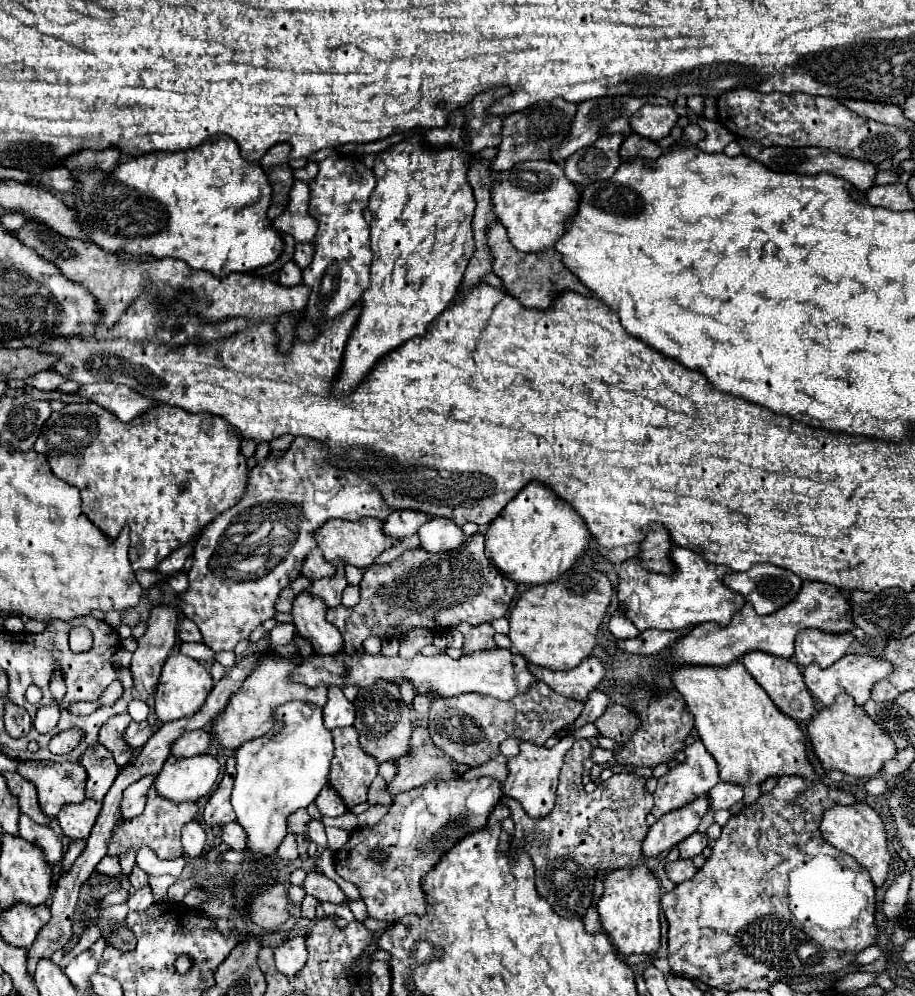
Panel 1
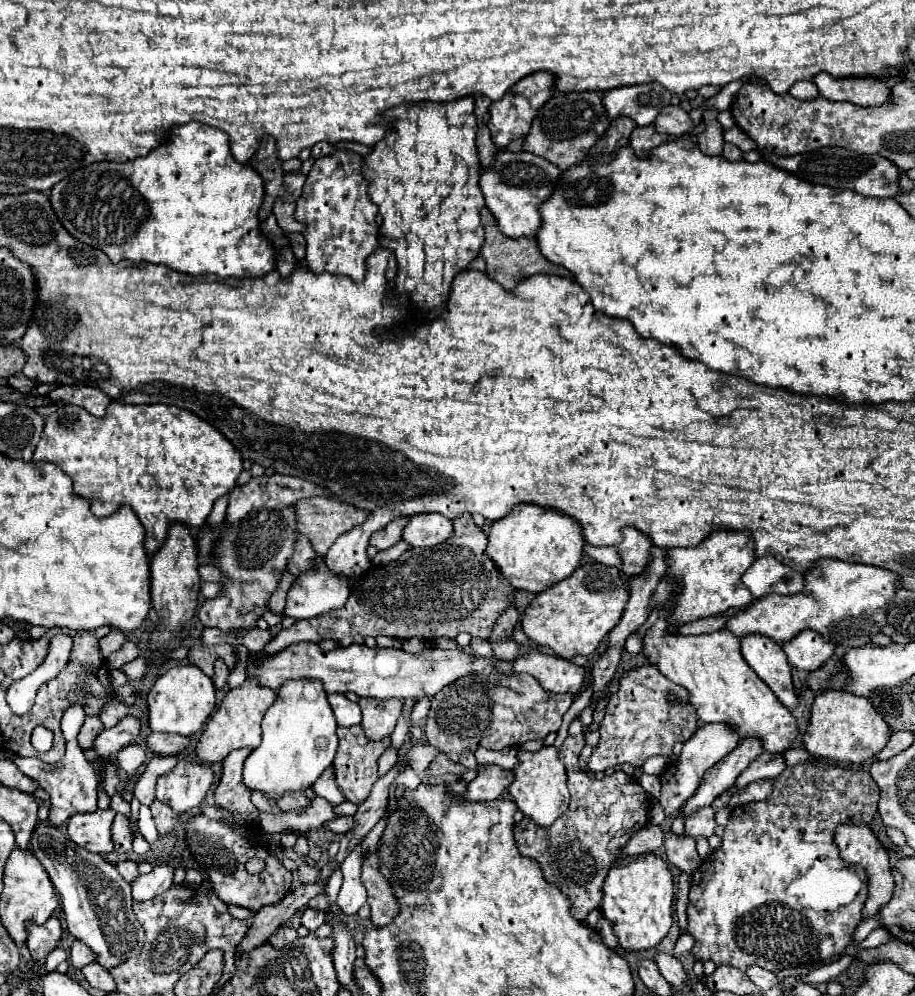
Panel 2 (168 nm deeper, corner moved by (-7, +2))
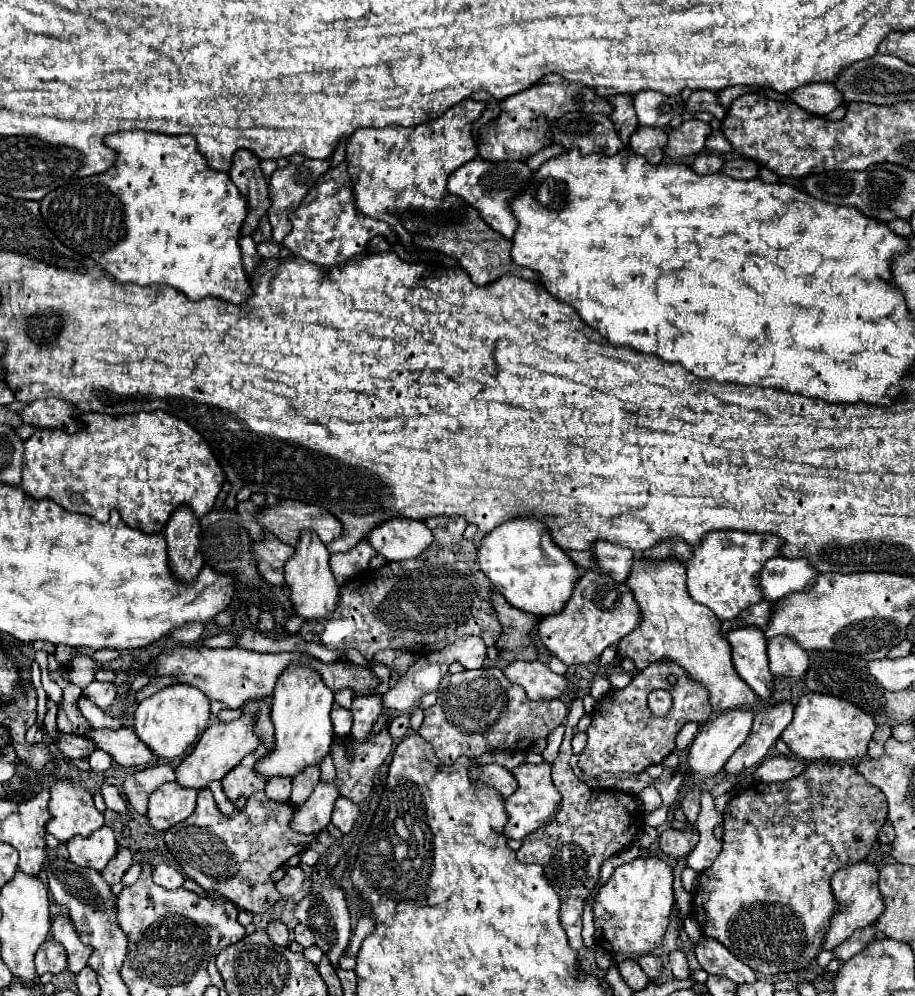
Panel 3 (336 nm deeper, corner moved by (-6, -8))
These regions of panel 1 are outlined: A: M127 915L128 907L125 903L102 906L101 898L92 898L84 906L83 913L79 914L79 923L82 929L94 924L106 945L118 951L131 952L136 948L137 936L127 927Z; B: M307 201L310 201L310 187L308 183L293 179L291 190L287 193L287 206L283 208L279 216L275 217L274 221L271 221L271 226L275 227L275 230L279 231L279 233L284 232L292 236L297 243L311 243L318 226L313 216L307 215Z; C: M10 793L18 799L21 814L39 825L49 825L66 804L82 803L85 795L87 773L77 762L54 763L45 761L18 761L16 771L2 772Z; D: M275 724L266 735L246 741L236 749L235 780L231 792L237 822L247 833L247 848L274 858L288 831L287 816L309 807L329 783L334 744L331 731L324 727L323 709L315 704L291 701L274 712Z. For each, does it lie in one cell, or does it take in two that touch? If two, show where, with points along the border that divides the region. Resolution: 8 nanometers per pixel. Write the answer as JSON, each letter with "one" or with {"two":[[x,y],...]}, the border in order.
{"A":"one","B":"one","C":{"two":[[14,771],[17,771],[33,784],[38,807],[52,818]]},"D":"one"}

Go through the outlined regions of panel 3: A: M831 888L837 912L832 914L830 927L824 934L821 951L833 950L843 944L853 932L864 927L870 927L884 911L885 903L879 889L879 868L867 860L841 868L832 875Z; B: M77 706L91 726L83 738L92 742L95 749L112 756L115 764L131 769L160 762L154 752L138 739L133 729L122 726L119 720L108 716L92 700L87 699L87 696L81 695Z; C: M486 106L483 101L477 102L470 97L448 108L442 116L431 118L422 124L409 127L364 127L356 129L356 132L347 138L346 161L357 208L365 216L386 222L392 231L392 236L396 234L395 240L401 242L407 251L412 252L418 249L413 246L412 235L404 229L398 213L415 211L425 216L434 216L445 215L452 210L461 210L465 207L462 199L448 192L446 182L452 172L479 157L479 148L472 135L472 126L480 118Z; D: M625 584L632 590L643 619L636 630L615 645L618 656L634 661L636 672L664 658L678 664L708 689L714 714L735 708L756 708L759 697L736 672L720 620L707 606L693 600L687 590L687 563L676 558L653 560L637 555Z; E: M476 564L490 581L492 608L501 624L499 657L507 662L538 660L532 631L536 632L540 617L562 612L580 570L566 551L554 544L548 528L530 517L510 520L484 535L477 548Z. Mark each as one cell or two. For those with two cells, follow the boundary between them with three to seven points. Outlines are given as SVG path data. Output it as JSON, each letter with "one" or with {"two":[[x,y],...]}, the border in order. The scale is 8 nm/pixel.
{"A":"one","B":{"two":[[121,726],[116,728],[91,727]]},"C":"one","D":"one","E":{"two":[[491,587],[513,607],[532,613],[538,619]]}}

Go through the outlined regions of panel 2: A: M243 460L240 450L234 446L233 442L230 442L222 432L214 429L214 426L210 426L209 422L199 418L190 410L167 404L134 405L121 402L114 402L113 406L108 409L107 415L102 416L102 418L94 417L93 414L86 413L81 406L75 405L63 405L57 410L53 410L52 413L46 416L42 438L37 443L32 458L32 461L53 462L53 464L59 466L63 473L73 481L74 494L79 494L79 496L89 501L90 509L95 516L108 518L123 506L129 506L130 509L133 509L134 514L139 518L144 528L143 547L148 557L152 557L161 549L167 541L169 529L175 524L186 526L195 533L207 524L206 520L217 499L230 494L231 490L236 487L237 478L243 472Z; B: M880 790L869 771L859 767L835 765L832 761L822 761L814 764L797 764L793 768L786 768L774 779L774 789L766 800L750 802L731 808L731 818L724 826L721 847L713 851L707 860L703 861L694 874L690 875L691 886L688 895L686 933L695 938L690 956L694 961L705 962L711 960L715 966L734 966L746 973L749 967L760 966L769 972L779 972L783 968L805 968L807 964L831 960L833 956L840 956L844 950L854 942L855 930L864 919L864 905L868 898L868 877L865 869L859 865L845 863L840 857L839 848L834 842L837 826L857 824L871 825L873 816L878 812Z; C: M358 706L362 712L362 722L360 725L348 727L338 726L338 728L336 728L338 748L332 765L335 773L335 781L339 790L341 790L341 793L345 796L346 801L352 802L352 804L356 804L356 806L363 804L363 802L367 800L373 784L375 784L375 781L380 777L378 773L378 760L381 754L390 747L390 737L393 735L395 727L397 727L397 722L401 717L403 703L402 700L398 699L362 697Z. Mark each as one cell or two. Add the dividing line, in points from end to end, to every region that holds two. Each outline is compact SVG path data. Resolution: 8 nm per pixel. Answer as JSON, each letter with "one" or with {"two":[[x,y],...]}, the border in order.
{"A":"one","B":"one","C":{"two":[[361,725],[362,732],[370,739],[377,740],[386,736],[389,737]]}}

